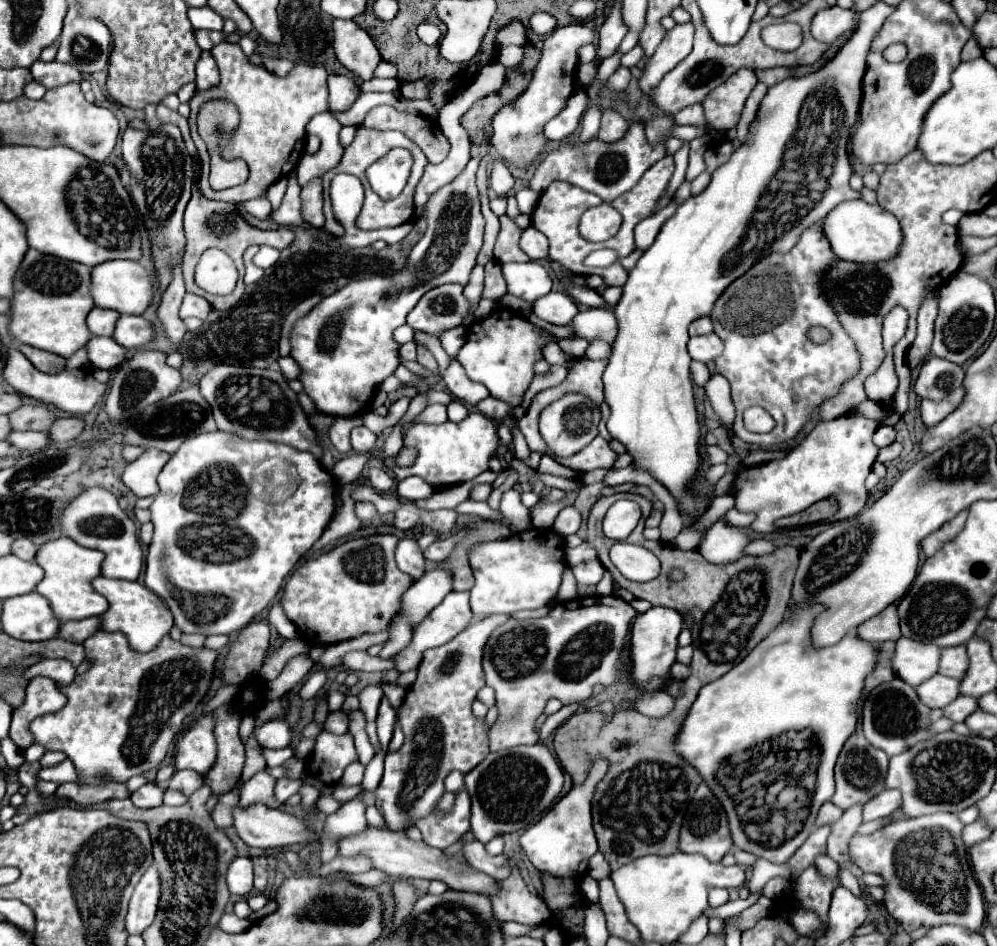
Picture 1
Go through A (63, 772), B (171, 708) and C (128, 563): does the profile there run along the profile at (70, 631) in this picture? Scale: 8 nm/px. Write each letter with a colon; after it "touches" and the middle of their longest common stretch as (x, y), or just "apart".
A: apart
B: touches (91, 635)
C: apart

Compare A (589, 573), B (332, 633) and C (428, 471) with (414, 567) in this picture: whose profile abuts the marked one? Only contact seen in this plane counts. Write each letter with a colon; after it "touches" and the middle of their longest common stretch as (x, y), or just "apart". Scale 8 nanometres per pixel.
A: apart
B: touches (406, 573)
C: apart

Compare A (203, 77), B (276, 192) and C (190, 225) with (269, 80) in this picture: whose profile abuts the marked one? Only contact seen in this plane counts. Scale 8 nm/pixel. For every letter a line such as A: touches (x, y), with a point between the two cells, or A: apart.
A: touches (218, 73)
B: touches (274, 182)
C: touches (216, 199)

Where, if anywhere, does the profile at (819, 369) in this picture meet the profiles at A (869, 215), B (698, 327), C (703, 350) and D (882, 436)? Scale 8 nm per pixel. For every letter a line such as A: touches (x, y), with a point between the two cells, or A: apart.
A: touches (829, 241)
B: touches (711, 322)
C: touches (722, 343)
D: apart

